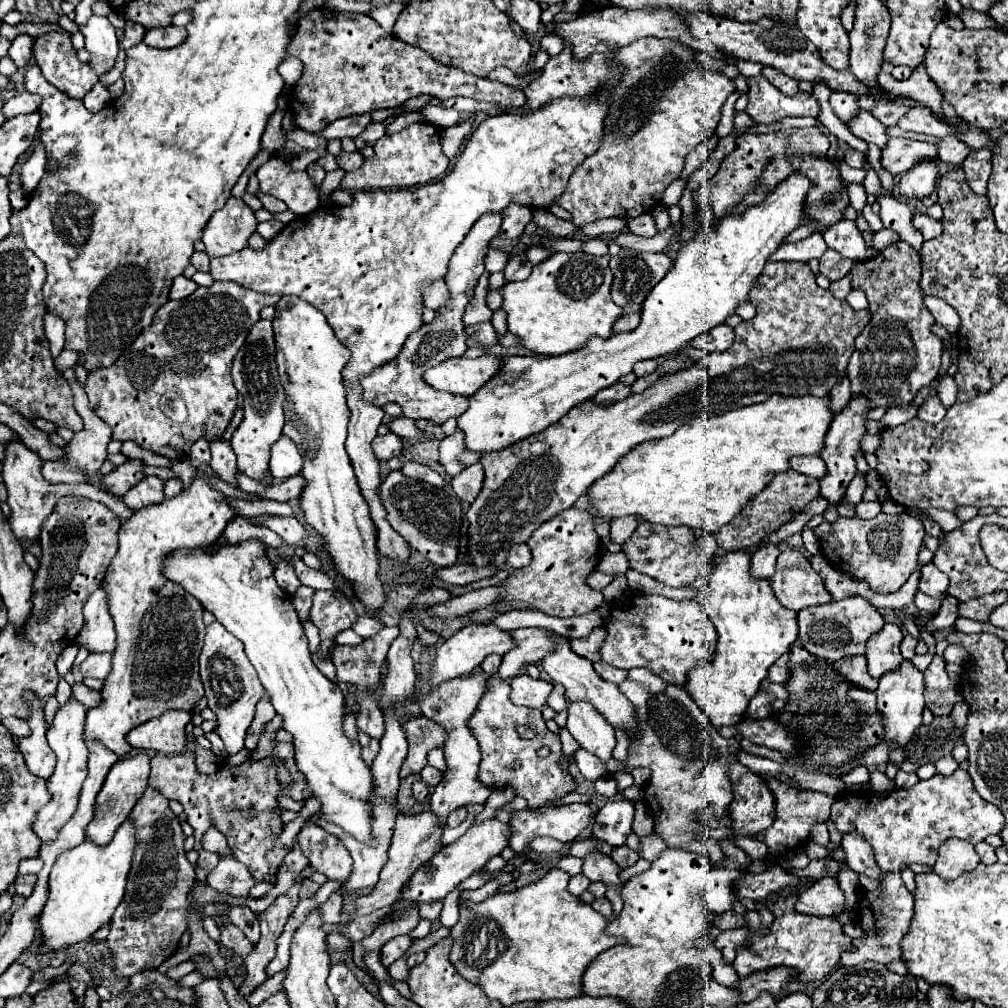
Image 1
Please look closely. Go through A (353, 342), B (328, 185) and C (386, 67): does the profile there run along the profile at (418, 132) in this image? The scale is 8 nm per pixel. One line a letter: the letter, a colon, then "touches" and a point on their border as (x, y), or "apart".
A: touches (399, 188)
B: touches (342, 178)
C: apart

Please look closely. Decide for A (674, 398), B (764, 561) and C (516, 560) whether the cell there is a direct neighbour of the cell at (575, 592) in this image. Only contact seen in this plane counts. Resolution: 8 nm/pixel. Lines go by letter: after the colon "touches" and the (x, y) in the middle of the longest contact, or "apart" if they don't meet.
A: touches (550, 518)
B: apart
C: touches (528, 563)

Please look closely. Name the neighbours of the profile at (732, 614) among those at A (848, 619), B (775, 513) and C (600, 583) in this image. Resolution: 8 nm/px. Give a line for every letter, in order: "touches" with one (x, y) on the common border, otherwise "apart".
A: touches (798, 627)
B: touches (733, 550)
C: apart

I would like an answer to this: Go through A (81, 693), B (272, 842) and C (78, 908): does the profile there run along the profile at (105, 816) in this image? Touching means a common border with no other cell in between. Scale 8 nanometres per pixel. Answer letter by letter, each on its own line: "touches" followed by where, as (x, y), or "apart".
A: apart
B: touches (149, 772)
C: touches (110, 841)

